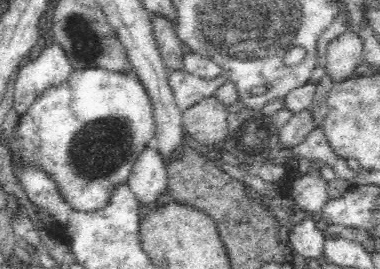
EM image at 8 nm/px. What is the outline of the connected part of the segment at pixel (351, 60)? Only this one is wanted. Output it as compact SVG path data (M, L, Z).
M355 28L347 29L326 45L326 73L334 84L356 75L356 66L364 59L363 40Z

